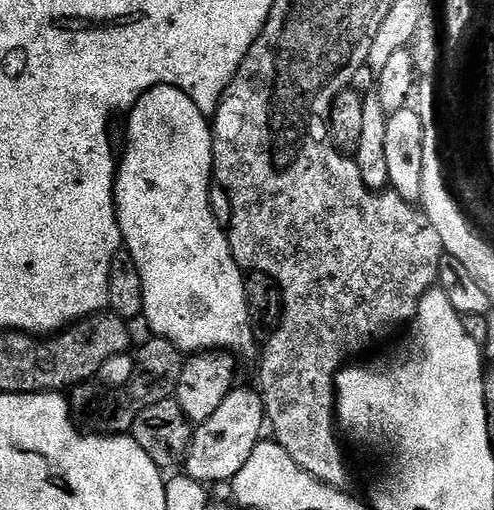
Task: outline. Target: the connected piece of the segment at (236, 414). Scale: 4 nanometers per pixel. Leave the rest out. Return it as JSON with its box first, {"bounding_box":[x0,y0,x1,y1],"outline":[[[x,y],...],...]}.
{"bounding_box":[182,389,266,485],"outline":[[[234,389],[218,405],[214,417],[210,421],[199,424],[193,430],[192,444],[188,447],[188,455],[184,458],[182,467],[188,478],[211,485],[211,483],[227,484],[250,461],[250,453],[262,442],[266,431],[266,416],[264,402],[260,399],[259,390],[240,391]]]}

